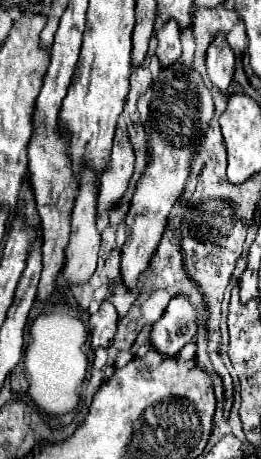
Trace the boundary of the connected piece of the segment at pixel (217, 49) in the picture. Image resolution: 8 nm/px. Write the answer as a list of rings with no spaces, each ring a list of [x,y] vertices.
[[[223,34],[215,36],[215,40],[209,44],[207,72],[211,76],[211,82],[217,88],[221,88],[221,90],[229,88],[233,74],[235,74],[235,54],[233,54],[233,50],[227,44],[227,38]]]

